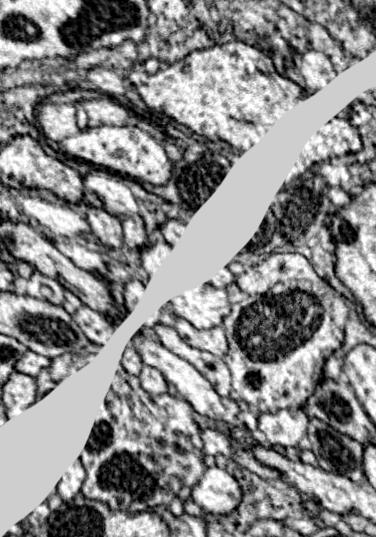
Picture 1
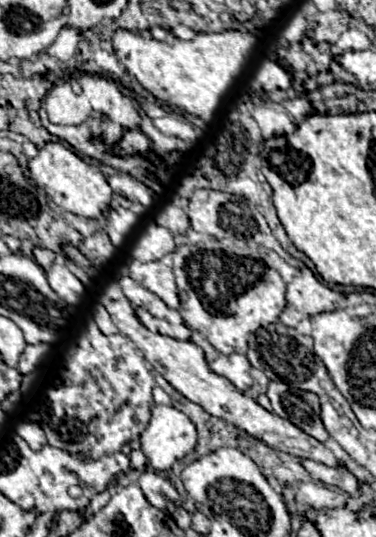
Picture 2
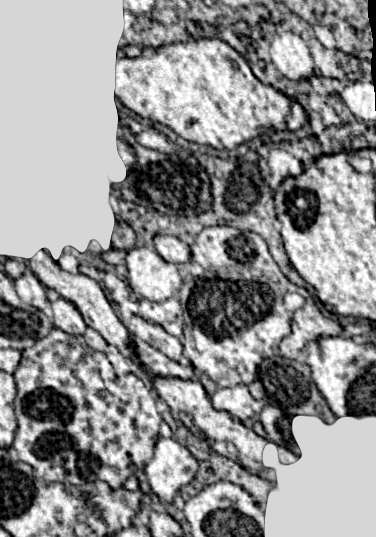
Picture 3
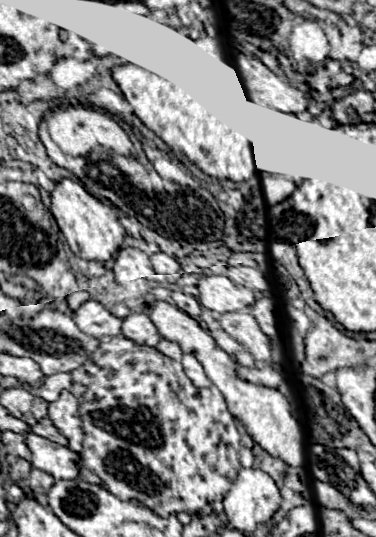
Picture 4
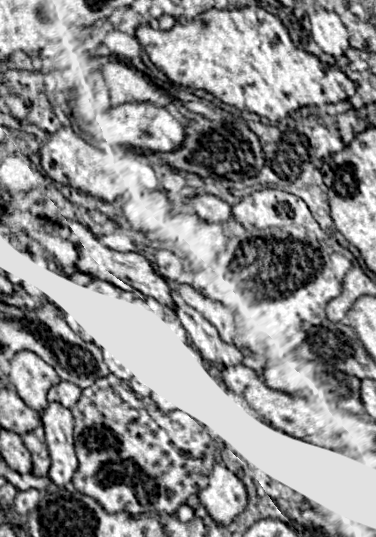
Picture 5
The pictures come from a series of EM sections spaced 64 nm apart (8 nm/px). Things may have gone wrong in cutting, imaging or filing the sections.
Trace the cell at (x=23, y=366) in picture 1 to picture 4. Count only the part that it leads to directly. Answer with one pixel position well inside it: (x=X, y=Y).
(x=57, y=383)

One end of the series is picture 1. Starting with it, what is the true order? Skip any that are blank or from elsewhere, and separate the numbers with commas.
1, 5, 3, 2, 4

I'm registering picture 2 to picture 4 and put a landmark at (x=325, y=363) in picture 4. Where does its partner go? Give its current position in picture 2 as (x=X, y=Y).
(x=298, y=311)

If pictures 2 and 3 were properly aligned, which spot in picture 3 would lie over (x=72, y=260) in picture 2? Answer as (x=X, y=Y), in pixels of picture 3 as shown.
(x=40, y=269)

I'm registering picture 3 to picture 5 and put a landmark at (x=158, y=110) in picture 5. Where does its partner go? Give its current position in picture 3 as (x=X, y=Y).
(x=121, y=139)

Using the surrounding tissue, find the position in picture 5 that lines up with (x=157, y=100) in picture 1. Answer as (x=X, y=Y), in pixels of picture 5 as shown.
(x=174, y=62)

